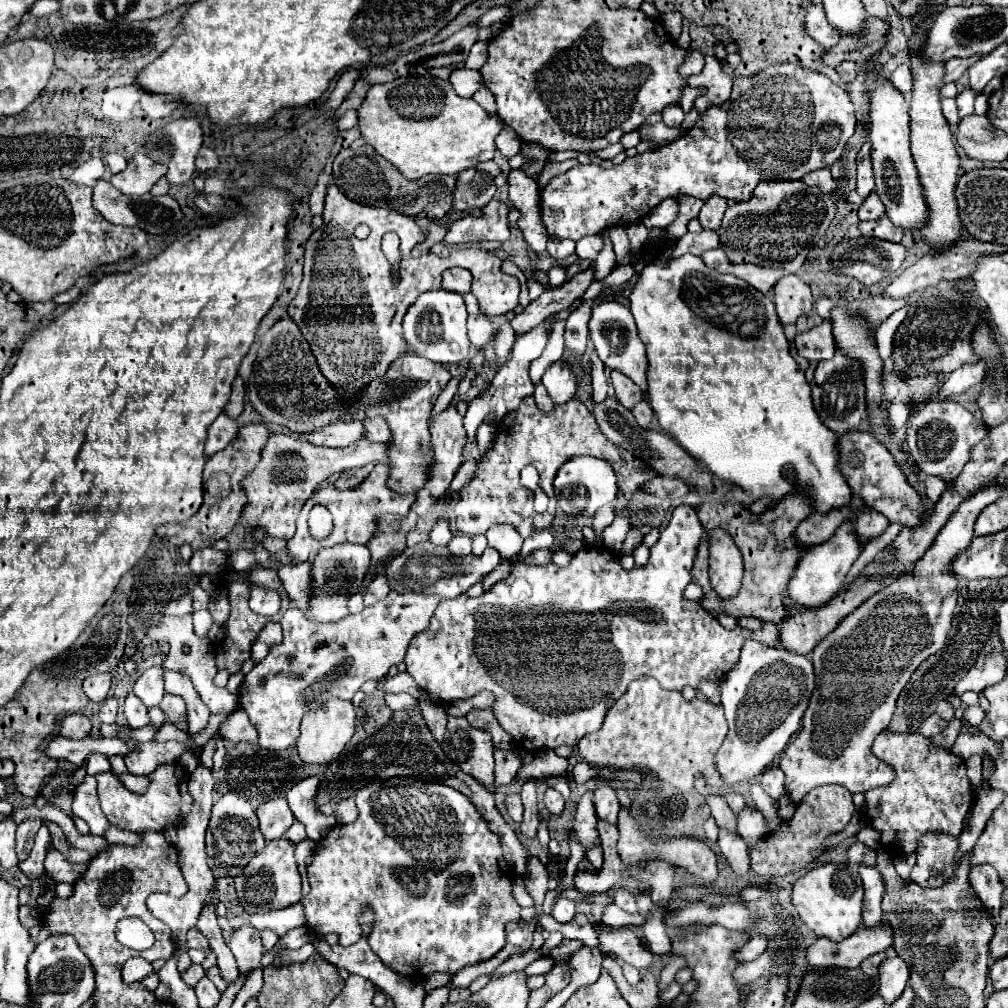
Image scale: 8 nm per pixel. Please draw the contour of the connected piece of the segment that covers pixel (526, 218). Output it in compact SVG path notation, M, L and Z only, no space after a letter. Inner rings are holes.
M512 170L508 176L508 184L510 184L508 200L514 208L520 210L518 228L522 230L524 240L530 244L534 252L544 252L548 242L548 232L544 230L544 224L540 218L538 184L522 170Z

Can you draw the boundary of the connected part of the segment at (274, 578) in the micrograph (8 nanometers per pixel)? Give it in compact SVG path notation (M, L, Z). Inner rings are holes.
M256 570L256 574L252 574L252 582L260 582L260 586L272 588L272 590L276 590L276 592L282 596L282 608L280 608L280 612L272 618L272 620L280 620L282 612L288 610L290 600L288 600L288 594L286 594L286 590L284 590L284 586L282 586L282 580L278 578L276 570Z

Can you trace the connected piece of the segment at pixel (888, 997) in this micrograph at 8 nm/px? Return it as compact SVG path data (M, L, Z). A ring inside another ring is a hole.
M888 956L880 964L880 988L878 994L884 998L886 1004L898 1000L908 984L908 966L898 956Z

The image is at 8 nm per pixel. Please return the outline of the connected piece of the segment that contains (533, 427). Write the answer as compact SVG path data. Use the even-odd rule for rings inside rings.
M530 396L524 398L524 402L520 402L516 410L508 412L496 424L492 450L488 450L480 458L472 480L460 490L454 514L456 528L466 536L476 536L486 534L486 530L494 524L510 524L520 532L522 538L528 538L534 532L544 530L546 526L550 526L554 514L540 514L534 510L534 492L520 484L520 470L528 464L536 466L540 474L538 486L544 490L546 496L554 498L554 476L558 468L574 456L596 456L610 462L610 466L616 470L618 486L626 498L630 498L644 482L654 478L652 470L648 470L648 466L644 466L638 458L632 458L632 454L608 442L608 438L600 432L590 410L580 400L570 400L546 414L536 406L534 398Z

